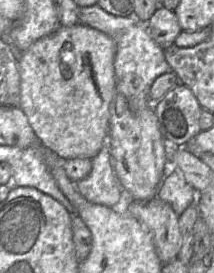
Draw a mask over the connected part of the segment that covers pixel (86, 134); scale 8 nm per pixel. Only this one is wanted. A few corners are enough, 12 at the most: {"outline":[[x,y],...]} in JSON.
{"outline":[[60,26],[21,52],[19,108],[62,160],[107,143],[115,43]]}

